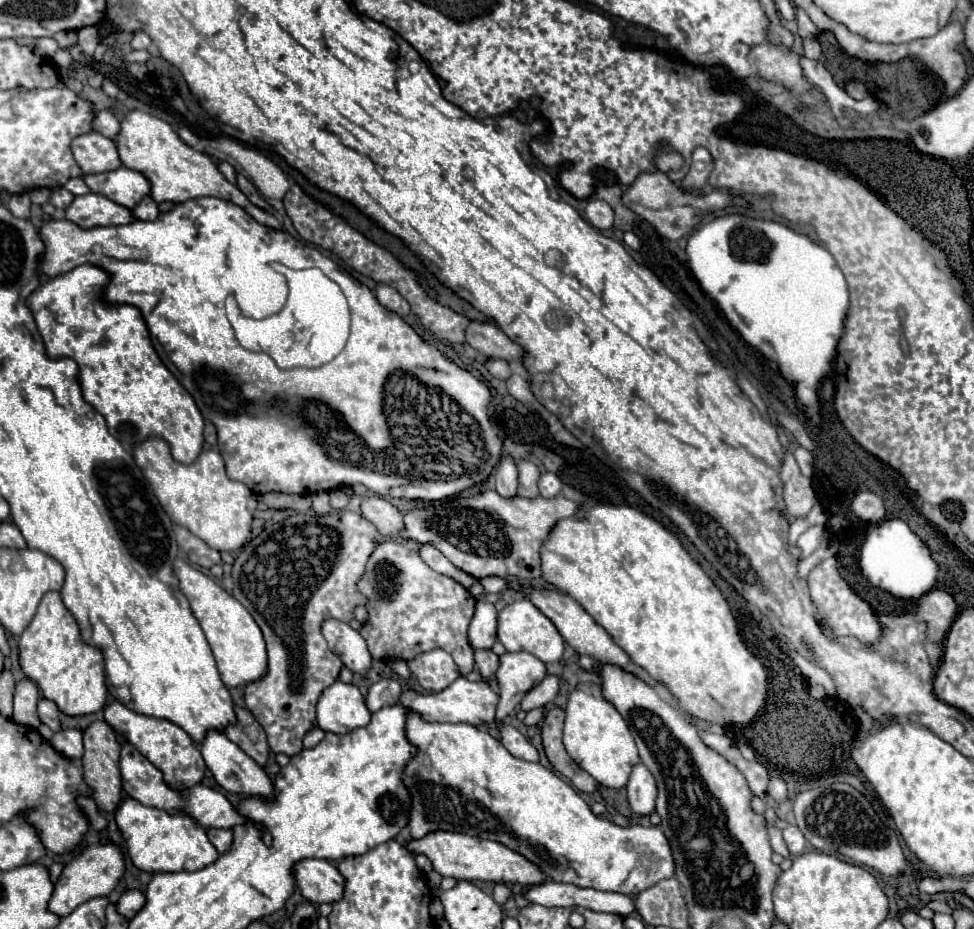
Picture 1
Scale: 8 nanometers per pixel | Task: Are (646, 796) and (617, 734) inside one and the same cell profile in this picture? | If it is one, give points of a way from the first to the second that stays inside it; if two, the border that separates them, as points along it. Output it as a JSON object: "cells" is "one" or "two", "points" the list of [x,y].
{"cells":"two","points":[[626,788],[626,785],[628,784],[630,778],[630,773],[632,772],[634,765],[636,765],[636,763],[639,763],[641,760]]}

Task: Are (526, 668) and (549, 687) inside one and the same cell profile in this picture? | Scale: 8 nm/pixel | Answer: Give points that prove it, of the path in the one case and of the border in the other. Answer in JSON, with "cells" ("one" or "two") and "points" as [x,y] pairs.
{"cells":"two","points":[[518,709],[518,706],[522,702],[522,699],[534,687],[536,687],[537,684],[540,684],[549,672]]}

